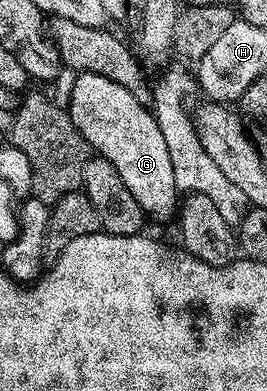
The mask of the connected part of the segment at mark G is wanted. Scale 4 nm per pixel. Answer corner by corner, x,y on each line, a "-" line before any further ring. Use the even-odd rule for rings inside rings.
79,73
72,84
66,107
74,126
86,138
93,153
107,158
122,174
126,190
134,194
134,202
152,219
175,217
178,212
178,189
170,164
166,141
148,104
138,102
126,86
102,78
102,74

